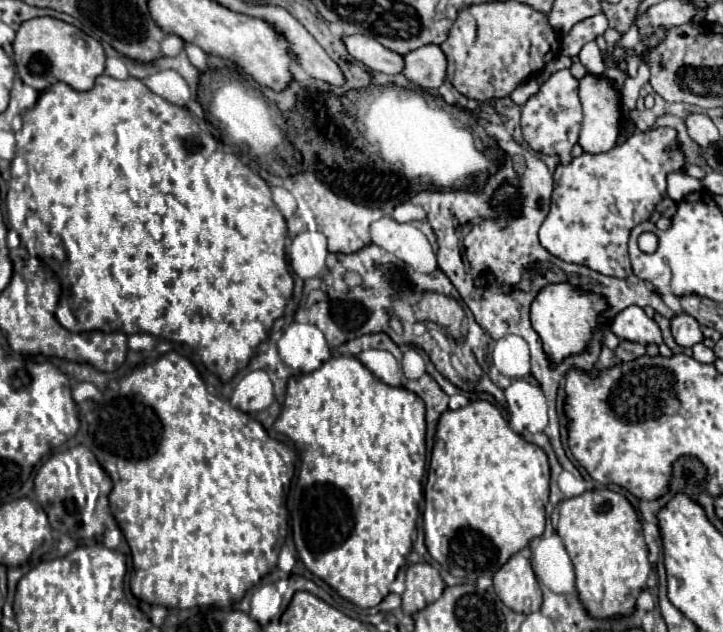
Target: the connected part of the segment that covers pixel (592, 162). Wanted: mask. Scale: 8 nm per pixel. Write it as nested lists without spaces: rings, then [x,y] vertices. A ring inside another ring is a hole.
[[[674,127],[636,131],[608,153],[582,153],[568,165],[558,163],[554,171],[552,207],[540,227],[540,243],[568,263],[586,265],[598,273],[626,279],[632,275],[628,257],[630,231],[650,219],[666,195],[668,173],[684,173],[684,165],[686,159]],[[610,205],[616,205],[620,211],[612,213]]]

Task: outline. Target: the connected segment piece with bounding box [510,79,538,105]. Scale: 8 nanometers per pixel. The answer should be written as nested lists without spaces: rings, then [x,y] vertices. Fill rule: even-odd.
[[[530,79],[530,81],[522,83],[520,87],[516,87],[516,89],[510,93],[510,99],[512,99],[514,103],[518,103],[518,105],[524,105],[524,103],[528,101],[528,97],[534,95],[536,91],[538,91],[538,83],[536,83],[534,79]]]

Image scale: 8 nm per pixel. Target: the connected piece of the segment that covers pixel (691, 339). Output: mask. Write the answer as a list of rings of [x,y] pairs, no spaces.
[[[686,313],[684,315],[676,315],[670,321],[670,325],[672,325],[672,337],[682,347],[694,347],[696,343],[702,343],[702,339],[704,339],[698,321],[694,317],[686,315]]]

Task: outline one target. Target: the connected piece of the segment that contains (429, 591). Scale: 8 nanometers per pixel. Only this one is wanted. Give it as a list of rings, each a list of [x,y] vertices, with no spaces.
[[[418,563],[410,565],[406,571],[406,591],[402,593],[402,611],[406,615],[412,615],[426,605],[434,603],[442,591],[444,591],[444,581],[438,573],[428,563]]]

